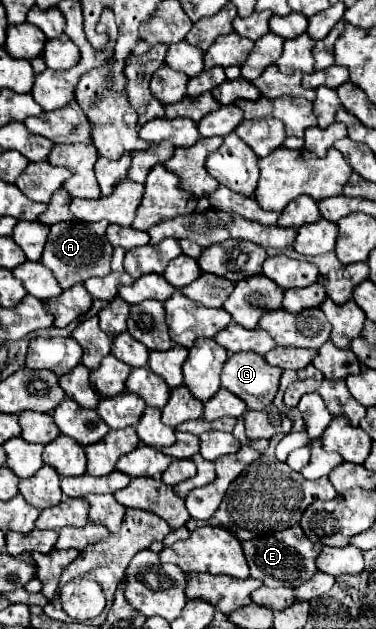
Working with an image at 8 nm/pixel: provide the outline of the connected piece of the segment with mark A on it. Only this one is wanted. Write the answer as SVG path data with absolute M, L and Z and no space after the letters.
M57 222L51 226L43 258L41 262L55 274L61 288L71 288L77 282L85 282L91 276L107 276L111 272L109 262L113 254L113 246L105 236L105 228L109 222Z

